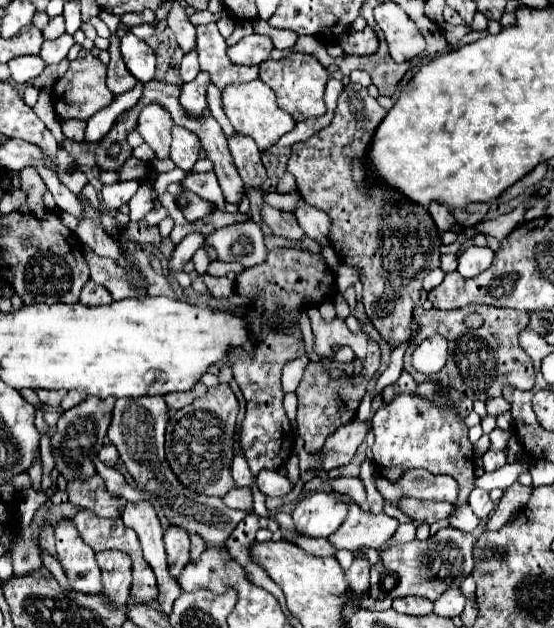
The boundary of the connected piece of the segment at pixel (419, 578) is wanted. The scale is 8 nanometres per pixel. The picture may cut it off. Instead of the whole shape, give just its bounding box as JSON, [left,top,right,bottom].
[370,528,474,600]

